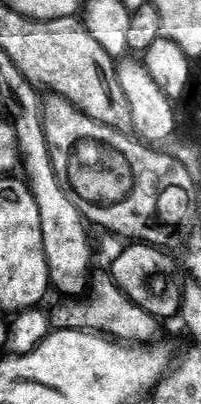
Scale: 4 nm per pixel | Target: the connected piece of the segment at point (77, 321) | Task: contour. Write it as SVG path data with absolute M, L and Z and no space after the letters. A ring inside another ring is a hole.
M104 271L91 278L83 299L64 299L50 313L50 325L57 329L83 329L85 333L98 333L121 343L150 343L157 337L157 318L150 316L138 303L134 303L120 290L111 272Z

